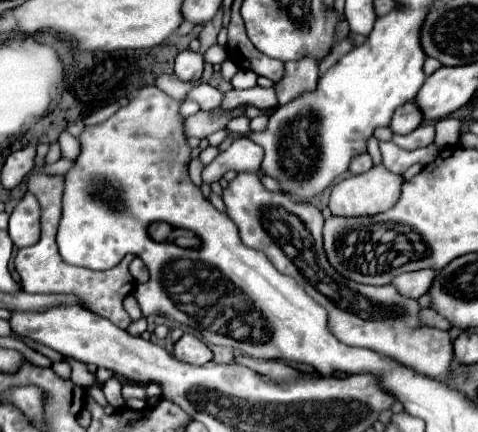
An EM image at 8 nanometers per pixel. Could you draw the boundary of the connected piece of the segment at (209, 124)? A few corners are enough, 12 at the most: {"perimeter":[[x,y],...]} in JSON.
{"perimeter":[[240,109],[212,119],[208,111],[184,119],[186,137],[204,139],[224,129]]}

